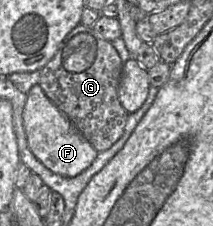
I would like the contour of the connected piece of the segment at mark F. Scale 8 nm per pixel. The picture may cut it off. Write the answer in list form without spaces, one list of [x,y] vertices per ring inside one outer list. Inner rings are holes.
[[[39,84],[34,85],[27,93],[22,117],[29,149],[54,173],[64,177],[75,177],[86,170],[96,158],[98,152],[45,95]]]

